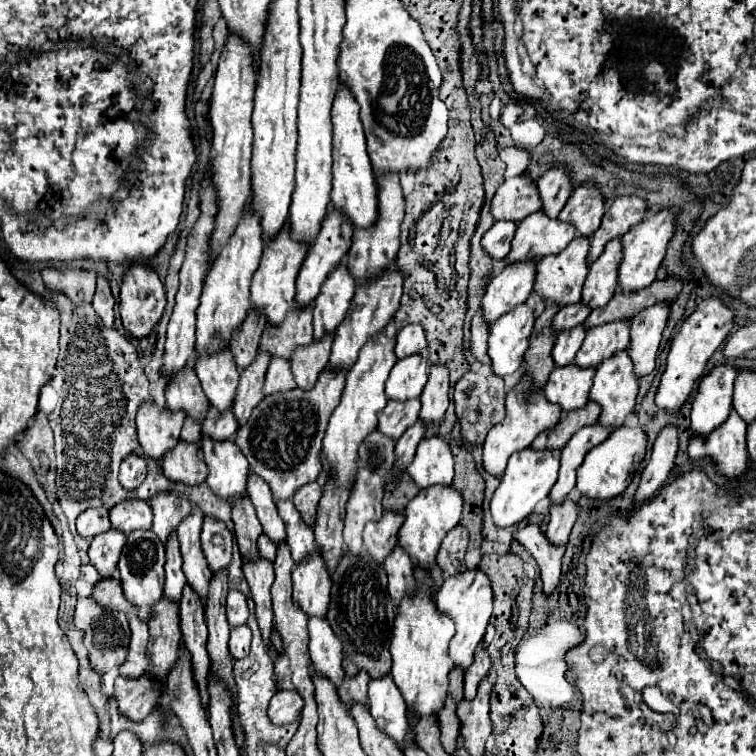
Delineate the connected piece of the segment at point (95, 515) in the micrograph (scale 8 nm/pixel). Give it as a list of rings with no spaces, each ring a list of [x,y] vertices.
[[[87,508],[83,512],[83,516],[77,518],[77,532],[91,540],[93,536],[101,534],[101,532],[107,532],[111,528],[111,522],[109,522],[109,510],[107,508]]]

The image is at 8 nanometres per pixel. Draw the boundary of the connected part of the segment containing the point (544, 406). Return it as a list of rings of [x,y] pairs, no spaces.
[[[521,374],[519,382],[507,392],[505,406],[507,406],[505,420],[495,424],[489,430],[489,434],[485,438],[485,444],[483,444],[483,466],[493,476],[501,476],[503,474],[503,470],[507,466],[507,460],[509,460],[509,456],[513,452],[519,452],[519,450],[531,446],[531,442],[535,440],[535,436],[539,432],[543,432],[547,428],[553,428],[559,422],[559,418],[561,418],[559,404],[551,404],[545,398],[543,388],[535,388],[527,374]]]

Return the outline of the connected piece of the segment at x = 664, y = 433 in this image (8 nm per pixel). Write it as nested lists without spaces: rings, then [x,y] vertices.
[[[667,424],[657,434],[657,440],[655,440],[653,452],[651,452],[651,460],[649,460],[647,468],[643,470],[641,484],[635,494],[635,504],[645,502],[665,484],[665,480],[675,464],[677,450],[679,450],[679,428],[675,424]]]

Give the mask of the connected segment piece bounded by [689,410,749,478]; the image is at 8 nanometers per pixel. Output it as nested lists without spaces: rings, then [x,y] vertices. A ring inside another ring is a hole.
[[[731,410],[727,420],[707,436],[689,438],[689,458],[699,460],[699,456],[709,456],[715,460],[717,470],[725,478],[737,478],[747,472],[747,448],[745,448],[747,422]]]

